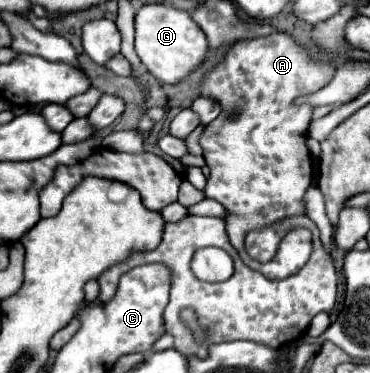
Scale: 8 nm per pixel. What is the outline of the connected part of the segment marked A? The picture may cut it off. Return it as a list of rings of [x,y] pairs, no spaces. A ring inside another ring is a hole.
[[[274,32],[264,38],[240,40],[234,44],[226,60],[206,74],[200,88],[202,96],[212,96],[222,104],[218,122],[208,124],[200,136],[210,168],[210,186],[206,184],[204,192],[226,208],[226,232],[242,262],[262,272],[266,278],[288,278],[296,274],[312,252],[310,230],[298,228],[298,232],[288,232],[284,236],[270,262],[260,264],[246,254],[244,236],[250,230],[304,214],[304,194],[312,184],[312,158],[304,144],[308,126],[304,124],[310,122],[312,106],[294,106],[292,100],[316,92],[328,84],[332,76],[332,64],[312,62],[288,34]],[[232,112],[238,112],[238,116],[230,118]]]

